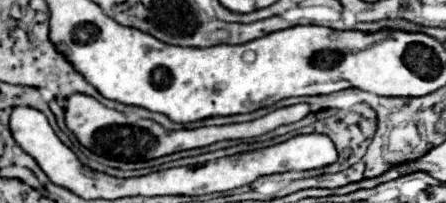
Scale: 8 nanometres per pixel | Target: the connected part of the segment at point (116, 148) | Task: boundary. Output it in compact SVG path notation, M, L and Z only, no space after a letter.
M75 93L75 95L69 97L67 107L65 107L65 123L77 135L79 143L85 145L89 151L93 151L97 155L103 155L103 157L109 157L109 159L117 159L117 161L147 161L147 159L155 159L155 157L163 157L163 155L175 153L175 151L205 147L205 145L211 145L211 143L223 141L223 139L251 139L251 137L259 137L259 135L263 135L267 131L273 131L273 129L277 129L281 125L289 125L289 123L301 121L309 111L311 109L309 109L307 103L299 103L299 105L275 109L269 115L259 117L259 119L249 121L249 123L169 131L169 129L161 127L159 123L155 123L151 119L135 119L133 121L131 117L127 117L121 111L107 109L95 97L89 97L89 95L83 95L83 93Z

